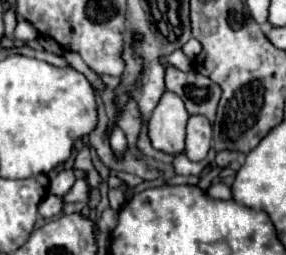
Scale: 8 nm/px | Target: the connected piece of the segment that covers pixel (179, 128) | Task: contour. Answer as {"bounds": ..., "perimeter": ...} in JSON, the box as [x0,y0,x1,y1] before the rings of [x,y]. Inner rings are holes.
{"bounds":[147,92,189,154],"perimeter":[[[165,92],[147,122],[153,148],[163,150],[167,154],[183,152],[187,120],[189,114],[185,110],[183,100],[173,92]]]}

